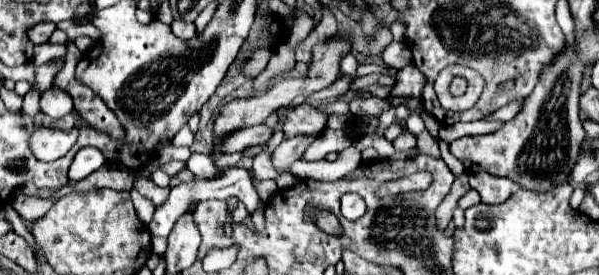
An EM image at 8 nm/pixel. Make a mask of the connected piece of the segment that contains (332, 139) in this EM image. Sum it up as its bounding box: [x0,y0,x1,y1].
[304,130,352,160]

